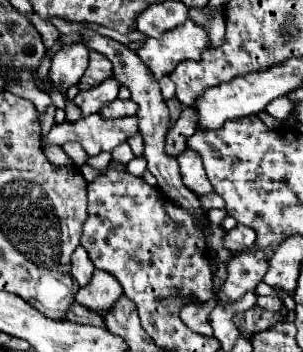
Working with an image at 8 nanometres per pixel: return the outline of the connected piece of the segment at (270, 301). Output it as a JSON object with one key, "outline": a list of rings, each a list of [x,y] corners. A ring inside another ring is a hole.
{"outline":[[[275,295],[259,297],[259,299],[257,299],[257,305],[259,305],[259,307],[263,307],[263,309],[267,309],[267,311],[273,311],[273,313],[277,313],[277,311],[281,311],[281,309],[283,309],[281,299],[279,299],[279,297],[275,297]]]}

